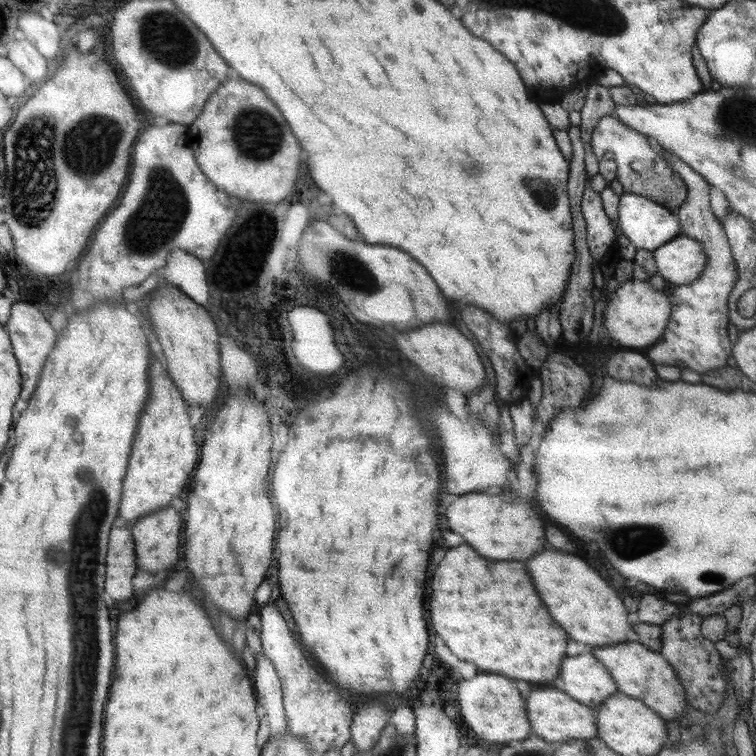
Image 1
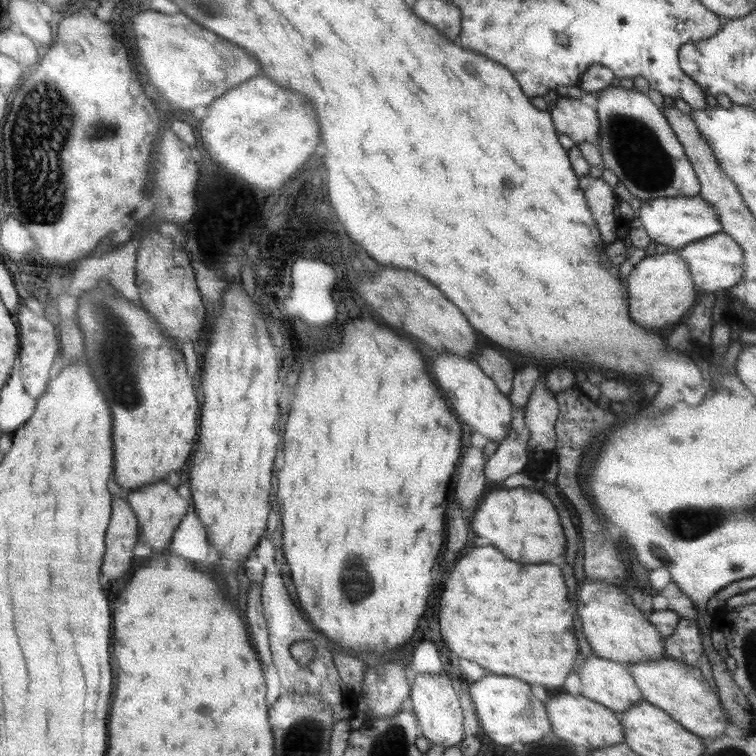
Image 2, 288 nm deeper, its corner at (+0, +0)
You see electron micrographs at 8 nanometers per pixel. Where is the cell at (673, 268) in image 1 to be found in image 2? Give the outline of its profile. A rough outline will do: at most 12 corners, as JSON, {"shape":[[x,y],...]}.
{"shape":[[725,232],[677,252],[705,294],[743,280],[743,250]]}

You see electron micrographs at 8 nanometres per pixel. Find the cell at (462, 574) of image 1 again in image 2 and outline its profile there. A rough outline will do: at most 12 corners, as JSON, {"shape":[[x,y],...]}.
{"shape":[[493,546],[447,580],[449,648],[563,688],[579,654],[555,564]]}

